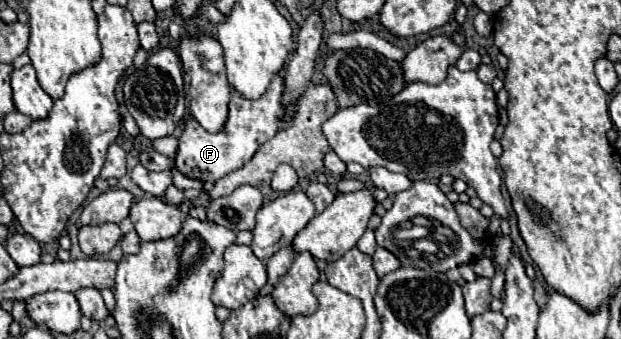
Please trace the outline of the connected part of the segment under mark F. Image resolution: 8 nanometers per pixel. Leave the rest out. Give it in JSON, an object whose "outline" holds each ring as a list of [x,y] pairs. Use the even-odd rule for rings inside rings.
{"outline":[[[277,74],[265,98],[259,98],[253,102],[241,98],[239,94],[231,94],[229,120],[225,128],[217,134],[203,130],[199,122],[191,118],[185,126],[185,132],[179,138],[175,168],[189,178],[197,178],[201,182],[217,182],[225,174],[245,166],[261,144],[265,144],[269,138],[273,138],[279,130],[287,126],[287,122],[277,122],[277,114],[281,114],[281,82],[283,82],[283,74]]]}

